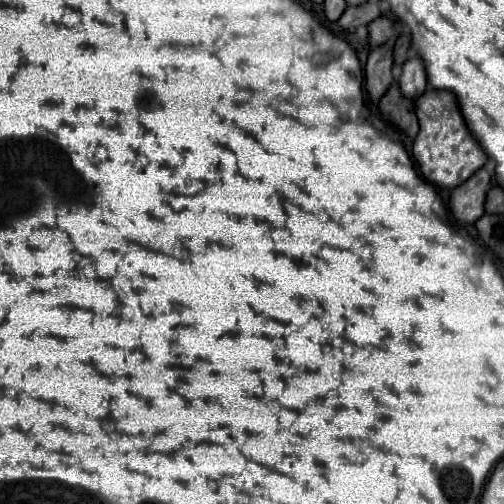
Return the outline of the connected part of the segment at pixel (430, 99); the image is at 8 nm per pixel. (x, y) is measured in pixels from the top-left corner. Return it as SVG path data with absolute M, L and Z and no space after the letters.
M428 88L424 96L416 100L416 116L420 132L414 140L412 156L418 164L420 174L430 184L436 184L440 188L456 188L484 166L488 158L468 132L456 104L456 96L452 92Z

